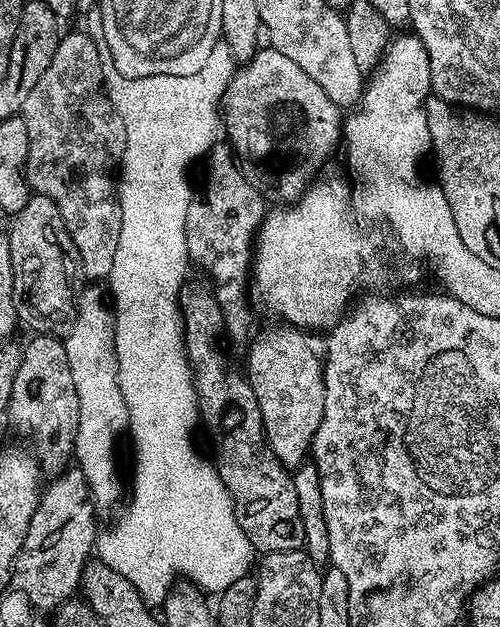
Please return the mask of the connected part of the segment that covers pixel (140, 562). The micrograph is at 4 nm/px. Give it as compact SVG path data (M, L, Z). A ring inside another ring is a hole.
M90 16L84 26L84 32L97 44L97 50L100 52L100 66L103 86L106 94L109 96L110 103L113 104L114 111L120 116L124 123L125 130L125 150L120 159L118 168L118 179L116 182L118 188L118 199L120 200L120 212L122 213L122 227L120 228L120 240L116 243L116 260L112 260L112 272L108 279L108 294L112 299L112 309L114 312L114 331L116 332L116 356L118 357L118 383L120 392L124 396L124 404L128 404L128 416L130 424L128 427L128 438L134 441L134 487L129 487L128 501L125 503L126 511L111 524L110 527L101 531L100 537L96 542L97 557L112 572L124 576L140 592L140 596L151 608L161 607L170 597L175 589L176 582L174 577L179 574L182 580L189 580L199 590L210 596L217 596L222 593L228 584L236 580L247 577L251 573L250 561L256 557L254 545L244 536L244 528L236 520L236 512L220 476L216 472L213 461L209 457L202 458L200 451L194 447L194 425L199 425L198 416L198 394L194 390L194 373L190 370L190 361L186 355L186 336L182 333L182 312L178 308L178 293L182 291L182 286L188 281L186 266L191 265L188 256L188 244L186 243L186 221L188 220L188 204L192 197L190 182L188 180L188 166L192 161L205 157L211 147L223 139L225 135L225 126L222 123L221 114L178 114L178 76L150 76L150 77L124 77L116 70L115 61L112 60L111 50L104 40L102 19L98 16Z

